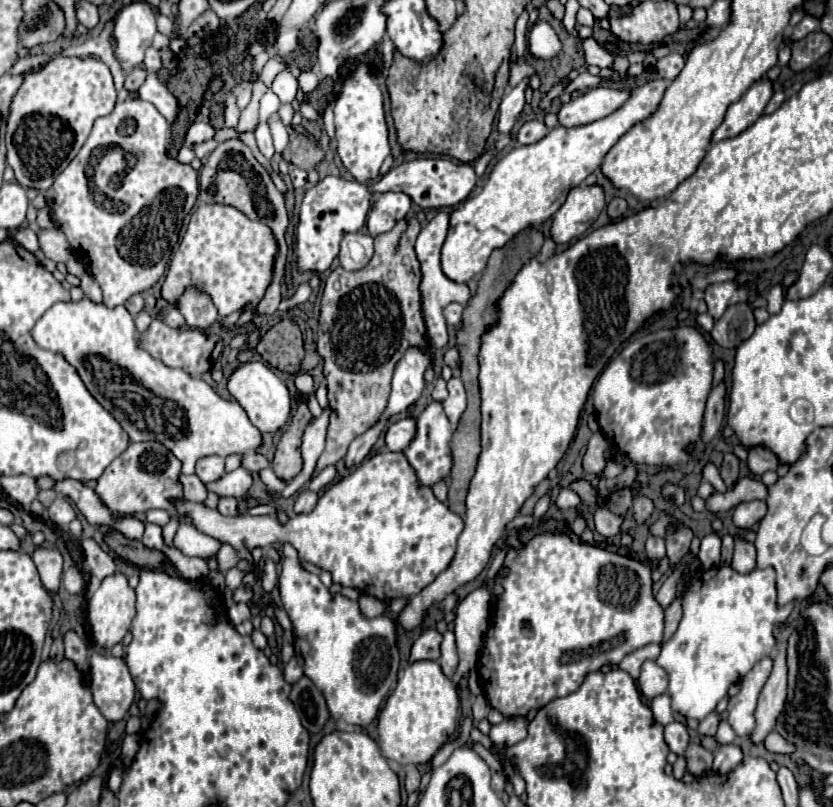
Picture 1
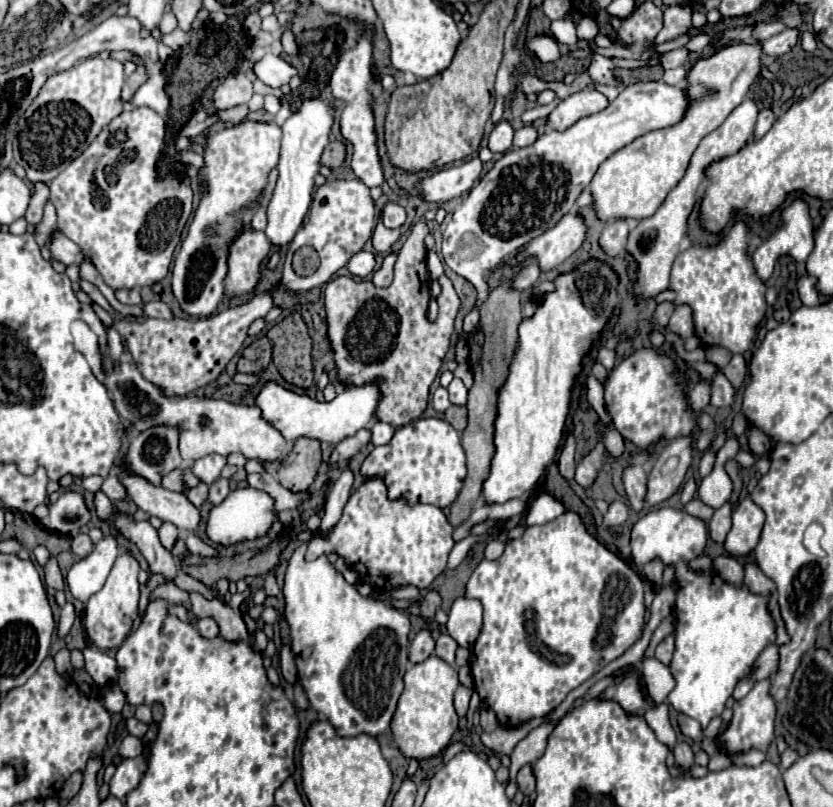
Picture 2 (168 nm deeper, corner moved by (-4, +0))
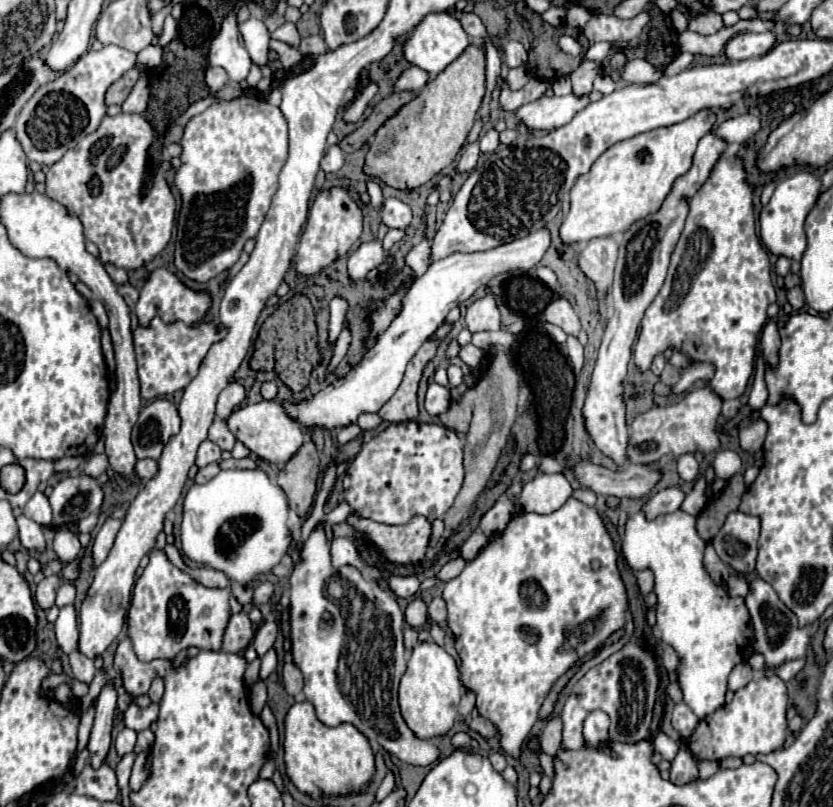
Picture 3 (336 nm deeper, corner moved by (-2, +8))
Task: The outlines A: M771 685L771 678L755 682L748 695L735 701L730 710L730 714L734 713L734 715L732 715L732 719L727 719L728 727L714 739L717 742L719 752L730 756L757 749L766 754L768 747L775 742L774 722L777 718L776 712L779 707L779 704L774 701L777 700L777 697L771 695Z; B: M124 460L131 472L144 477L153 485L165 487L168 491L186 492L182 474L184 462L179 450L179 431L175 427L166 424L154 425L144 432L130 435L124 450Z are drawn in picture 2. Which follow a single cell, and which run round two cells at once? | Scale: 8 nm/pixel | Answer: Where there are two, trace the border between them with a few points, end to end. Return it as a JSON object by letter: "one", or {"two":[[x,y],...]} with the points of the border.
{"A":"one","B":{"two":[[181,468],[176,467],[166,473],[160,479],[161,485]]}}

